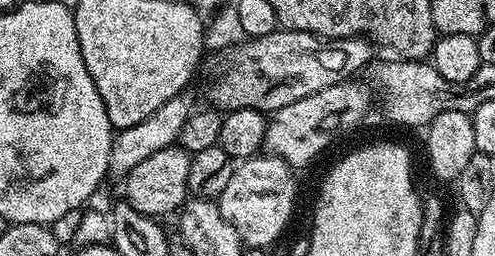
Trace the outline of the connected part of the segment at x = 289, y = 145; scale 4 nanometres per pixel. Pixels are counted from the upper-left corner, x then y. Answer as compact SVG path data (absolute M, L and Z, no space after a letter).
M347 80L332 84L332 88L324 88L324 92L304 96L304 100L296 100L296 104L288 104L284 108L275 110L266 124L265 149L275 158L282 158L292 168L306 166L313 158L320 157L333 144L334 137L341 130L354 130L365 120L366 113L370 110L370 98L372 99L372 90L365 81Z

